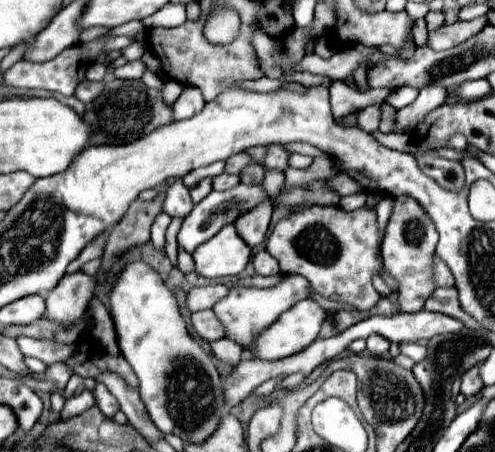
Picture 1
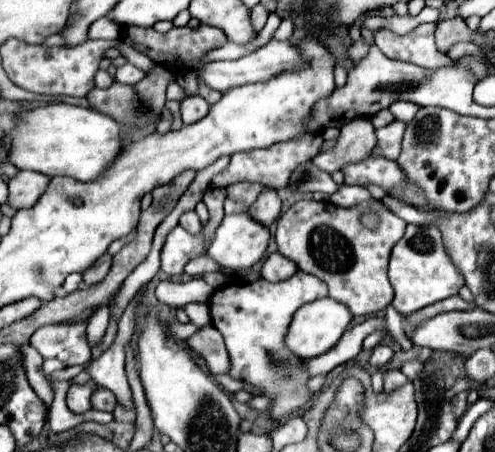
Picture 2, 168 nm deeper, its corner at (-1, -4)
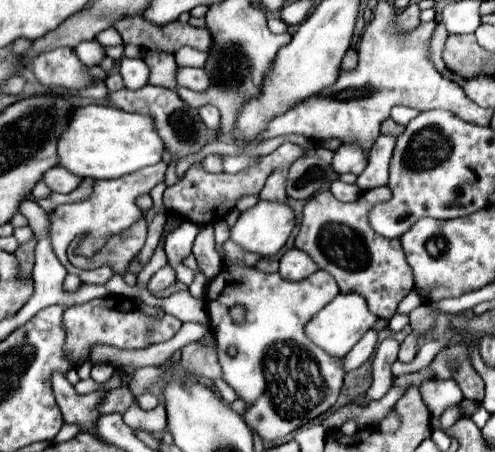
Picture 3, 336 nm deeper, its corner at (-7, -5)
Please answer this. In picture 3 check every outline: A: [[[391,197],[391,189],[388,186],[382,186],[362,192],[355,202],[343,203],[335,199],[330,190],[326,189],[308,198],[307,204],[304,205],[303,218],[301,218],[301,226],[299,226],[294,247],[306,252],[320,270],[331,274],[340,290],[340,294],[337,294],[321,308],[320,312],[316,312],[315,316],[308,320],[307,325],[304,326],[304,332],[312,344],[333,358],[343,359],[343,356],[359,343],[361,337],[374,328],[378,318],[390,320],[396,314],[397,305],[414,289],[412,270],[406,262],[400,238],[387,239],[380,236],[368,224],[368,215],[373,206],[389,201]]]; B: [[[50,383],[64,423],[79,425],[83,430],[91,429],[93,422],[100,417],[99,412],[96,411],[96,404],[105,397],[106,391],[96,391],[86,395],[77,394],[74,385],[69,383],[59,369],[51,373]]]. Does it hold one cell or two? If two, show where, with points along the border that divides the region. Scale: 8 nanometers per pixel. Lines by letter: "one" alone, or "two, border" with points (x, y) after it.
A: two, border (340, 293), (357, 293), (365, 301), (368, 309), (378, 317)
B: one

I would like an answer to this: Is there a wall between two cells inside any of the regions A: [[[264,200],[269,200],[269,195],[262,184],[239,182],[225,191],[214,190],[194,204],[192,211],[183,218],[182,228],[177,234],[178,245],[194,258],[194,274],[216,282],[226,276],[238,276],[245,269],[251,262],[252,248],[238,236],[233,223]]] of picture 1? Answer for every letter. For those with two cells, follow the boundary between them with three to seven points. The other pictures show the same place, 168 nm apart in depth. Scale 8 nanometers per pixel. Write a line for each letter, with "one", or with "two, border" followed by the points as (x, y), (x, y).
A: two, border (232, 224), (227, 223), (216, 234), (202, 242), (190, 253)

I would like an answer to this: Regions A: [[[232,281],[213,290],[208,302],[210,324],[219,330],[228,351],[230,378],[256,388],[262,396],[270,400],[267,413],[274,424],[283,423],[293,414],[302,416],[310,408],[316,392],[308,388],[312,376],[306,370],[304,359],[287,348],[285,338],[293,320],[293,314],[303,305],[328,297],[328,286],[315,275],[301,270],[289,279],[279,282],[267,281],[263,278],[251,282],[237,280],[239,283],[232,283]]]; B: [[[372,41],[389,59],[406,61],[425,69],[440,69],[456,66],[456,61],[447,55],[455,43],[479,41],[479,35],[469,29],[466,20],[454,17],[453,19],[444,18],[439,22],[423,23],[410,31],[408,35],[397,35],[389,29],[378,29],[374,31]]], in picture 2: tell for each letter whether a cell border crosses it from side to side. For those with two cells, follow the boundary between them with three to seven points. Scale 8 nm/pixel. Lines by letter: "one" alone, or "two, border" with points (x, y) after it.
A: one
B: two, border (438, 22), (433, 33), (434, 42), (435, 46), (446, 54)

